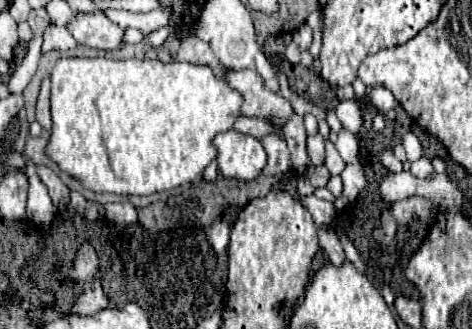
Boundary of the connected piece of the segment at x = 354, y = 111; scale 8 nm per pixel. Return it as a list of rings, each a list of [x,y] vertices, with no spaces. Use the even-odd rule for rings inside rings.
[[[343,99],[335,107],[335,115],[343,123],[343,127],[351,133],[359,133],[361,127],[361,101],[359,99]]]

